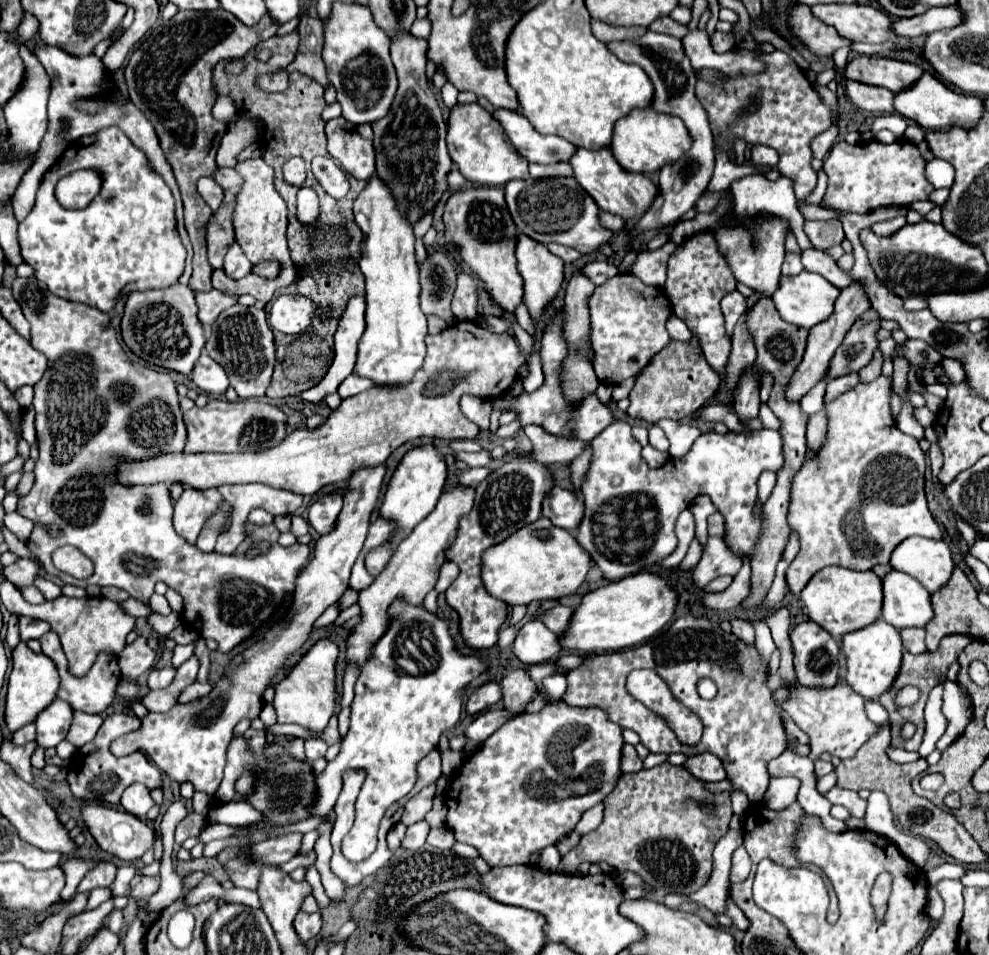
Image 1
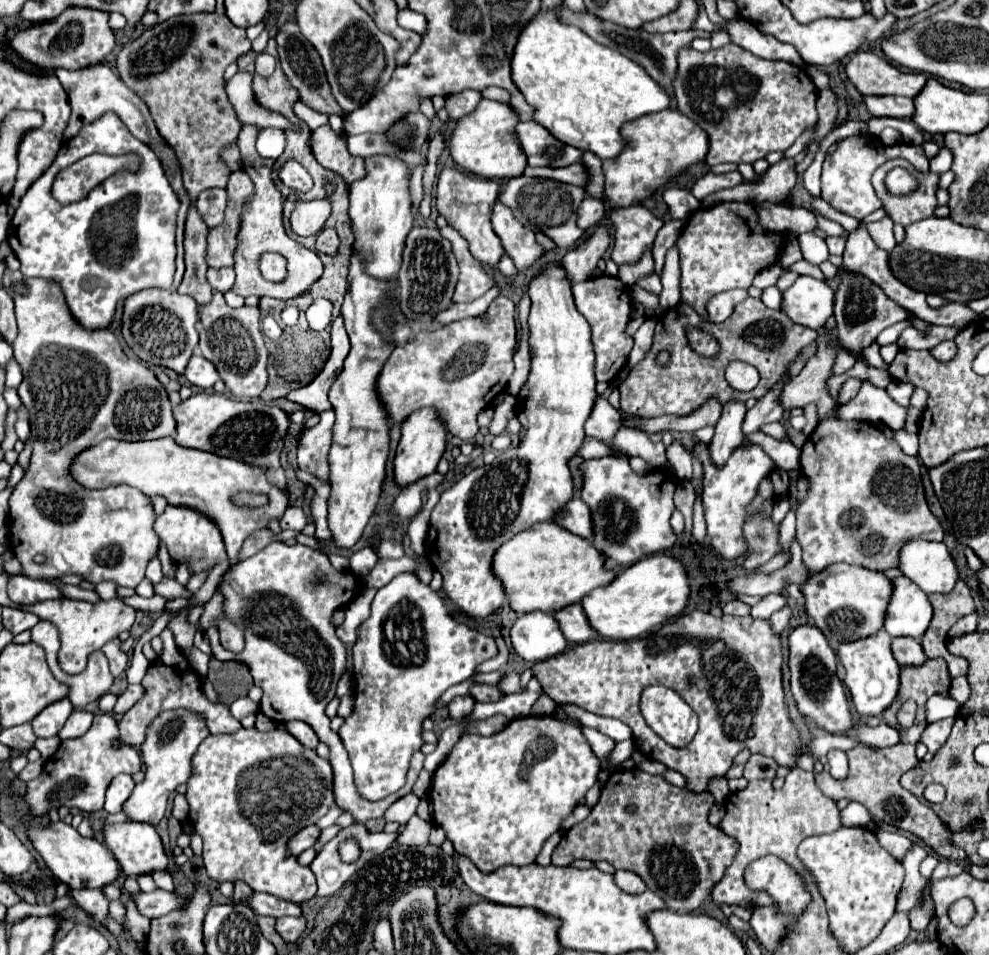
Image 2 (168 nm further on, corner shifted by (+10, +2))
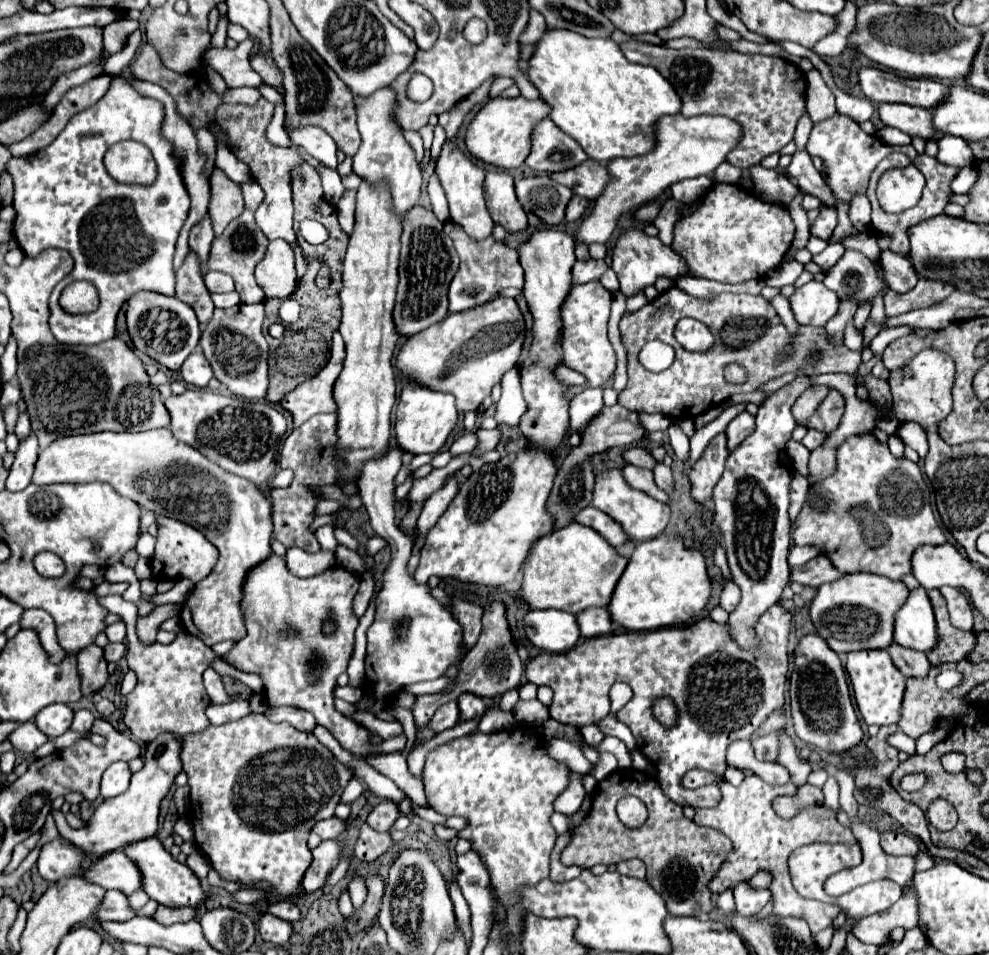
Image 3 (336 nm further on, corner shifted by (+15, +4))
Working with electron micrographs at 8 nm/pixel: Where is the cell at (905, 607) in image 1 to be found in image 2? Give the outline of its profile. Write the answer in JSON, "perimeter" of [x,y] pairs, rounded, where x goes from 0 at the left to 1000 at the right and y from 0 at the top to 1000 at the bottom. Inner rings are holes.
{"perimeter":[[[916,603],[902,607],[902,626],[896,639],[894,658],[900,666],[932,668],[942,647],[938,624]]]}

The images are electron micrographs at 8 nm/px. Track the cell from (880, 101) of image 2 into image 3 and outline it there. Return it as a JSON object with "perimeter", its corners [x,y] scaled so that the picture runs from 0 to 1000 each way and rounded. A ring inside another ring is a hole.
{"perimeter":[[[889,109],[889,121],[893,130],[909,134],[921,145],[943,147],[947,140],[943,132],[943,117],[935,113],[923,113],[915,109]]]}

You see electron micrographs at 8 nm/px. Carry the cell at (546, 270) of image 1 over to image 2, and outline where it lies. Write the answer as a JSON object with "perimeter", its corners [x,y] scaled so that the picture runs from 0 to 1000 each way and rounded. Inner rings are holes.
{"perimeter":[[[504,209],[497,222],[497,237],[508,253],[510,264],[520,272],[524,285],[532,285],[542,272],[548,270],[550,260],[540,251],[540,243],[520,230],[516,220],[512,220],[512,216],[508,216]]]}

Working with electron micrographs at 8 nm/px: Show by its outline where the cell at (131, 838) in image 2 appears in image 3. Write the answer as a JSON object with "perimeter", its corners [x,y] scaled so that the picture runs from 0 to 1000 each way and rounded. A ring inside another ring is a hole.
{"perimeter":[[[155,875],[151,880],[143,880],[139,884],[132,884],[130,888],[126,888],[126,892],[130,896],[134,896],[134,901],[139,901],[139,907],[143,909],[143,913],[147,913],[147,934],[159,942],[165,949],[171,951],[183,951],[183,949],[191,949],[191,951],[201,951],[203,947],[209,945],[211,934],[205,930],[203,921],[197,917],[197,913],[189,907],[179,903],[167,888],[165,884]]]}

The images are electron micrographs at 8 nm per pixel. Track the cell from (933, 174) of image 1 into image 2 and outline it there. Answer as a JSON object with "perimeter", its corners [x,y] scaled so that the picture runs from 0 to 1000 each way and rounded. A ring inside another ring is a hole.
{"perimeter":[[[950,155],[950,159],[940,168],[940,180],[944,182],[954,182],[959,180],[963,174],[963,165],[961,165],[961,157]]]}

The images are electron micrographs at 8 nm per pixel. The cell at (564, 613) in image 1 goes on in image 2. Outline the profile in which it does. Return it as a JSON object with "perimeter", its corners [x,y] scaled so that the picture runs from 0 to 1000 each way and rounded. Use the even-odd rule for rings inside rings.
{"perimeter":[[[584,630],[576,632],[568,639],[558,641],[558,645],[564,651],[564,658],[568,660],[570,668],[576,674],[588,674],[588,672],[595,672],[601,668],[601,660],[597,660],[593,645],[590,645],[590,639]]]}

